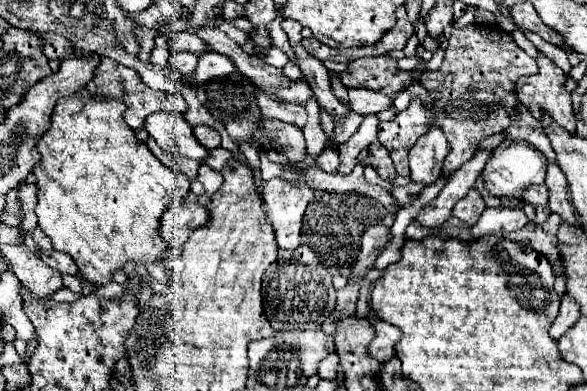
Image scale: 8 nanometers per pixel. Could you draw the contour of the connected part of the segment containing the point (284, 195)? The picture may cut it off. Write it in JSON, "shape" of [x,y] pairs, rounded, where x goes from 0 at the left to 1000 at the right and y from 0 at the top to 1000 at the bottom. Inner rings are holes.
{"shape":[[[465,455],[448,471],[451,547],[472,609],[472,629],[499,639],[513,629],[516,547],[533,506],[533,491],[516,471],[496,471],[482,455]]]}

